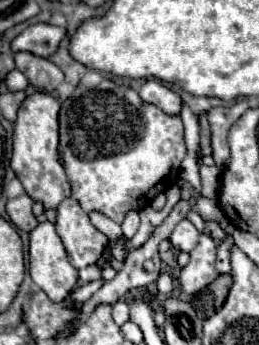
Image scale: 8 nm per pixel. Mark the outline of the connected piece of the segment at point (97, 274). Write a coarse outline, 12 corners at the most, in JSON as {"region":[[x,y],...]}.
{"region":[[96,264],[77,271],[79,279],[89,283],[101,278],[102,270]]}

